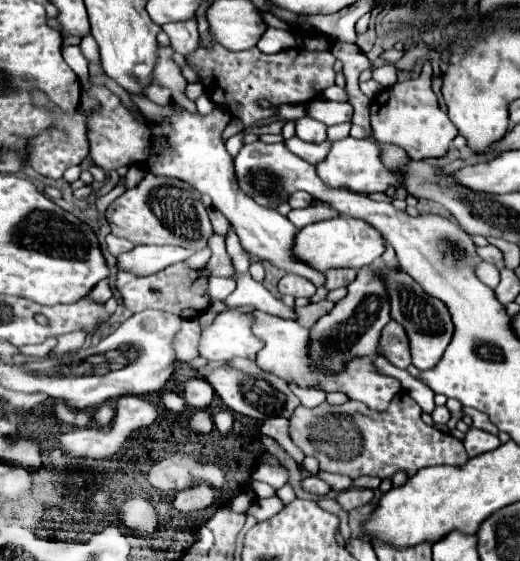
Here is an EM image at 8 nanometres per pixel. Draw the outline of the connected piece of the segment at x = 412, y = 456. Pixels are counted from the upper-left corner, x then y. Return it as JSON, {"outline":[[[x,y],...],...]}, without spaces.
{"outline":[[[402,392],[400,396],[400,410],[402,414],[394,422],[390,422],[388,412],[376,414],[354,400],[348,400],[340,406],[322,402],[314,410],[298,406],[288,418],[288,432],[292,442],[302,450],[304,456],[314,456],[320,462],[320,470],[350,478],[358,478],[364,474],[390,478],[398,470],[406,470],[408,476],[412,476],[424,466],[462,466],[468,462],[464,444],[460,440],[422,422],[422,410],[408,392]]]}

